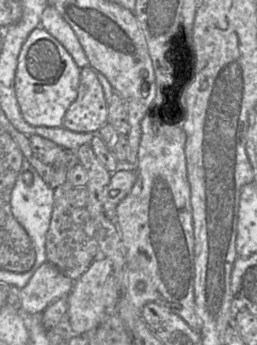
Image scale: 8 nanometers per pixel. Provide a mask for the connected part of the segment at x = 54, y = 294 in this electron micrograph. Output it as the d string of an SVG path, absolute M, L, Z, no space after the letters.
M46 261L34 272L27 285L20 289L20 309L29 314L42 313L52 302L67 297L72 290L73 284L73 280Z

